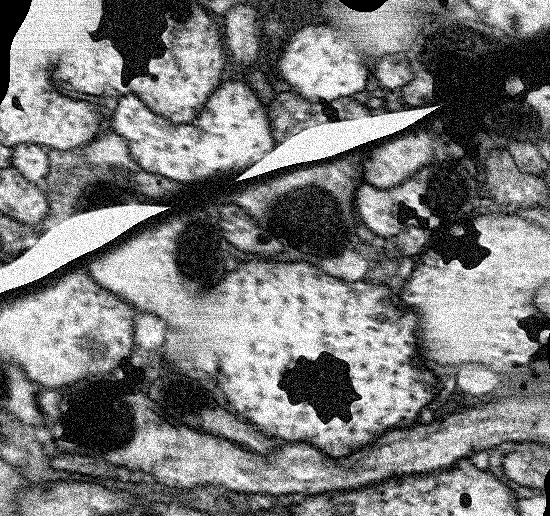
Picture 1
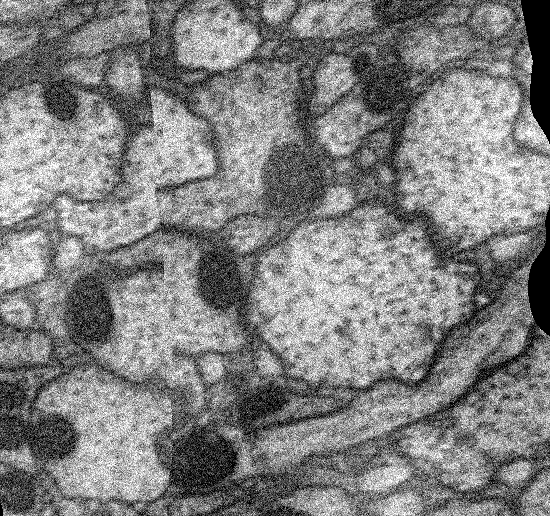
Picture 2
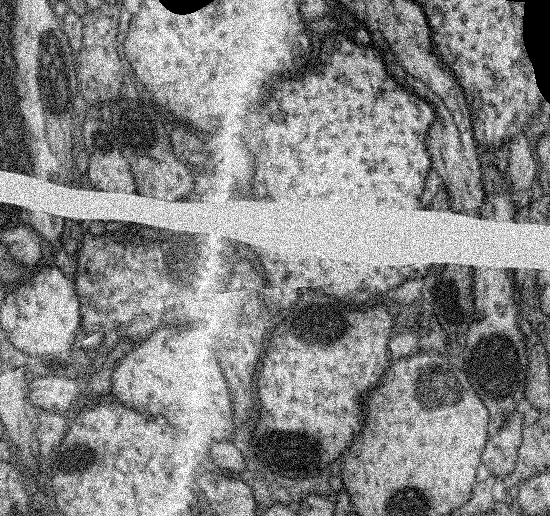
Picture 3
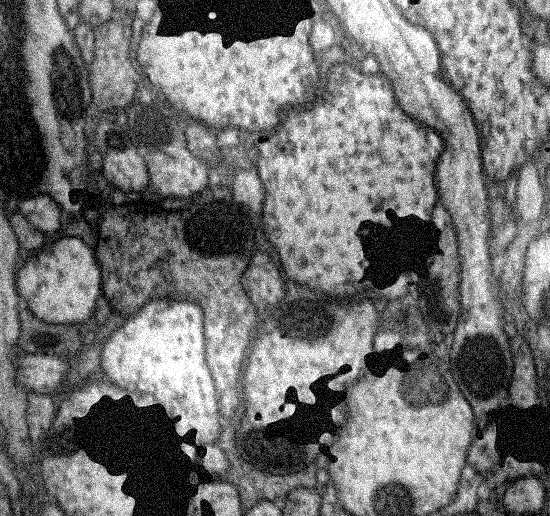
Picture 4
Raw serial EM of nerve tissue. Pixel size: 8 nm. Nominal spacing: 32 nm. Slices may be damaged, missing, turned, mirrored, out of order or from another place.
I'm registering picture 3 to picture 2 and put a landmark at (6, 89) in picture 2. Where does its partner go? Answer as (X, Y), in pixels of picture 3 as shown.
(55, 509)

